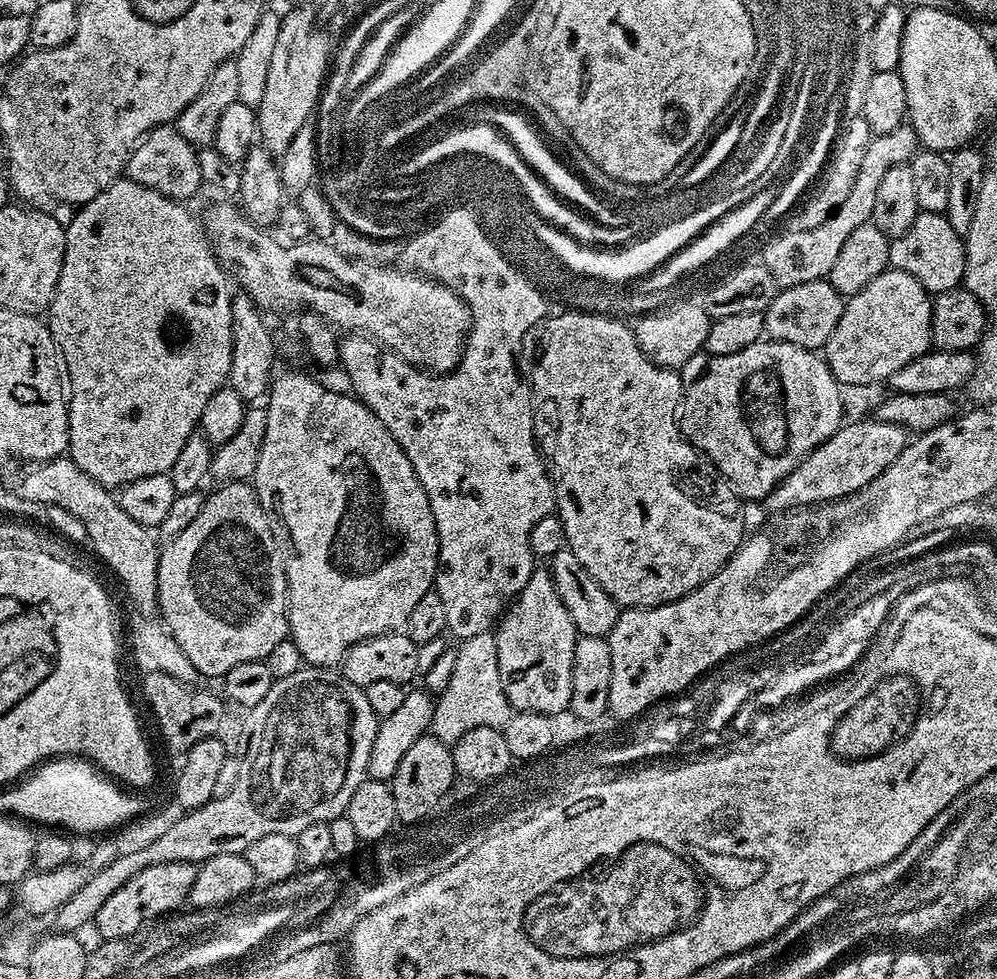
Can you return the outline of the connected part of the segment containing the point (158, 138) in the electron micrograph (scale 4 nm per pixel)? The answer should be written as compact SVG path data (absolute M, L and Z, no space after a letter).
M174 126L157 128L137 144L128 157L126 176L138 186L146 186L146 190L154 190L168 200L177 202L194 198L203 184L198 151L190 142L186 142L186 138L182 138L182 134L178 134Z

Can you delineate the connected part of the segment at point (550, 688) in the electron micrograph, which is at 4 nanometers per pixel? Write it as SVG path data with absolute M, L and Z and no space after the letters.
M533 571L526 590L522 590L522 594L516 597L506 615L499 621L495 638L498 646L498 666L502 674L502 686L506 698L516 712L541 712L544 716L556 718L559 717L559 712L567 713L571 709L578 633L558 594L551 571Z

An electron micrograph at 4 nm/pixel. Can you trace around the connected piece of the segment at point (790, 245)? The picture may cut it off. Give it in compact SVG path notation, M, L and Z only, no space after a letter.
M911 126L900 128L892 136L876 136L870 150L866 152L866 162L862 162L862 170L858 172L858 182L854 182L854 190L850 190L850 198L842 202L842 206L833 216L826 218L818 230L801 232L791 230L785 236L776 236L764 248L762 263L774 274L781 289L794 286L806 286L806 282L828 280L834 265L842 255L846 241L850 234L858 230L858 226L872 223L874 202L878 202L878 186L882 186L882 178L890 174L890 170L907 165L921 151L920 139L916 137L916 130Z

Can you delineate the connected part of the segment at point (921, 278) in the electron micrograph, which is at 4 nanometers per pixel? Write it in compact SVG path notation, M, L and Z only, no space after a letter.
M921 212L920 216L906 230L904 236L891 241L889 265L895 271L905 272L914 277L929 294L955 292L964 284L968 265L968 250L963 235L955 232L947 215L938 212Z

